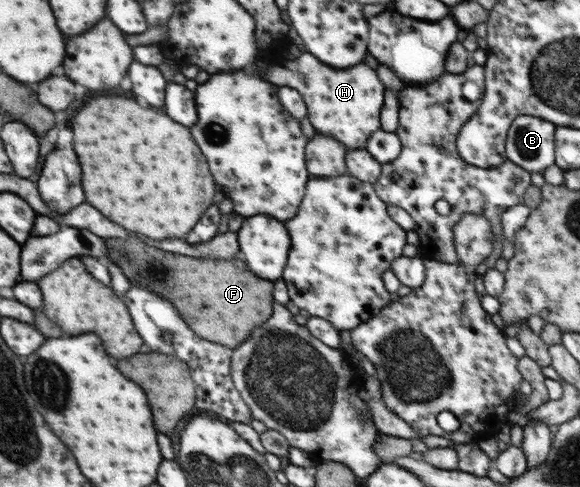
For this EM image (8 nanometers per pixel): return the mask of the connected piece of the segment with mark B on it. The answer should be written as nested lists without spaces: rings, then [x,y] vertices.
[[[538,116],[518,117],[509,127],[505,142],[508,159],[530,173],[543,173],[555,164],[556,126]]]

